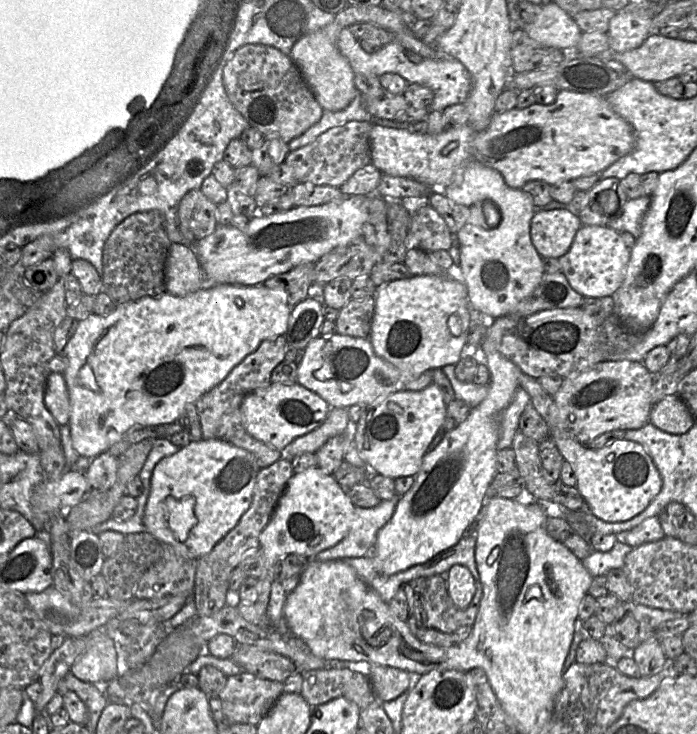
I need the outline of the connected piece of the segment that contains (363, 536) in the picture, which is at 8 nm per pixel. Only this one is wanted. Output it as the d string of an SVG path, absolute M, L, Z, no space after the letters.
M396 495L374 508L355 506L354 525L347 536L335 546L319 552L313 559L329 561L370 555L380 529L392 518L399 499L400 496Z

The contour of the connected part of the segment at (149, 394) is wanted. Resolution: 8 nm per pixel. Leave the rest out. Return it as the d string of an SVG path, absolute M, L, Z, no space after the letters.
M217 284L183 297L168 292L143 297L117 305L107 316L91 313L78 320L73 336L61 353L68 358L63 375L69 393L68 425L74 449L80 456L95 458L136 428L177 422L188 404L195 403L221 383L263 341L285 335L291 309L283 291L268 289L263 284Z

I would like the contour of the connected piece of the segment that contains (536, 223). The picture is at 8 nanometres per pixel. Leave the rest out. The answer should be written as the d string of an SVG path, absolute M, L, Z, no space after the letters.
M537 209L530 225L531 241L541 257L560 258L581 226L579 216L567 209Z

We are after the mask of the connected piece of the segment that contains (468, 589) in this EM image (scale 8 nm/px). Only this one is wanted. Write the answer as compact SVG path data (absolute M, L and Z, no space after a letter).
M454 565L447 572L447 590L458 609L466 609L475 594L475 580L470 570L463 565Z

